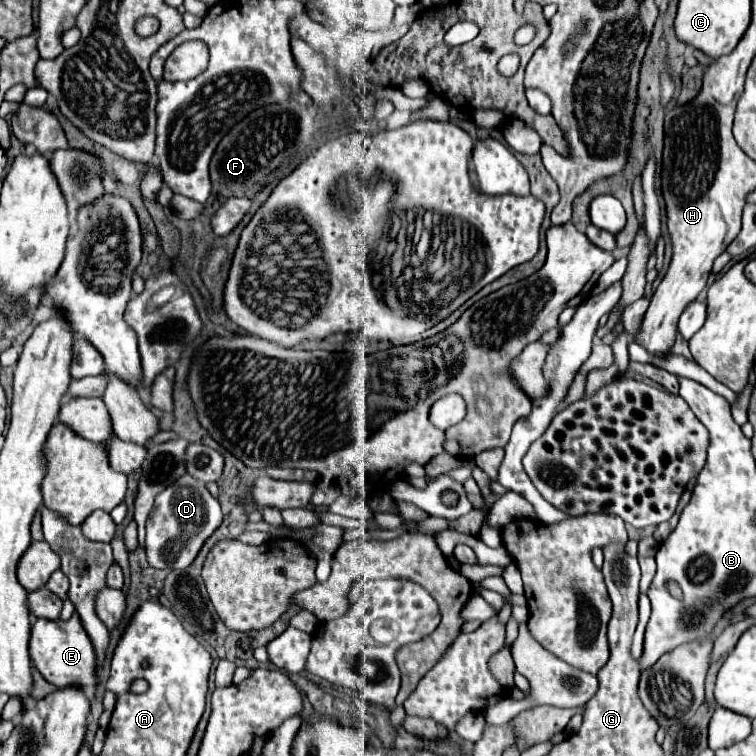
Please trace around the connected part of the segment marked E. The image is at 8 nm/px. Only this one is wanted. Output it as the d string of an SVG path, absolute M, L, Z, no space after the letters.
M74 613L68 621L56 619L36 619L30 629L30 657L34 667L44 675L48 683L54 687L68 687L68 685L80 685L80 687L94 687L94 647L90 643L90 637L84 633L84 627L80 623L80 617Z

